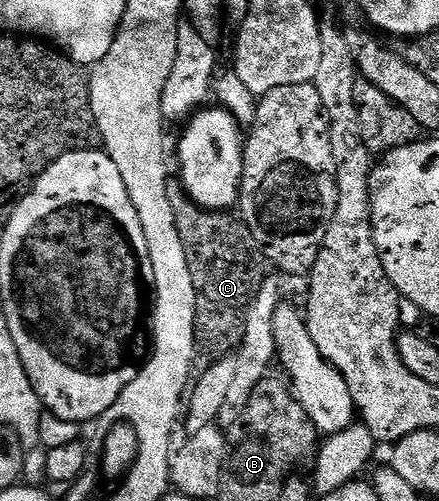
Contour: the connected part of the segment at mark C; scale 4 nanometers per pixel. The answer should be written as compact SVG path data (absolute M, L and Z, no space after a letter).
M168 181L168 200L176 212L176 228L184 244L186 263L194 281L194 336L202 342L241 342L246 314L260 286L268 277L268 263L261 246L241 217L221 210L203 210L186 194L181 181Z

